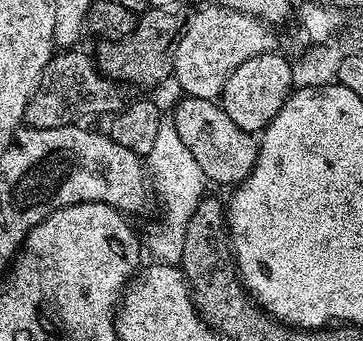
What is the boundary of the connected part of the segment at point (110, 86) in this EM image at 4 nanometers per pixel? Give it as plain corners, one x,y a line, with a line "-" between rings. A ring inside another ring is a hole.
70,49
57,54
46,65
40,84
26,105
23,122
29,127
58,129
88,121
84,119
91,115
107,116
125,106
126,98
119,90
123,91
108,76
100,74
100,68
91,54
83,55
80,49

